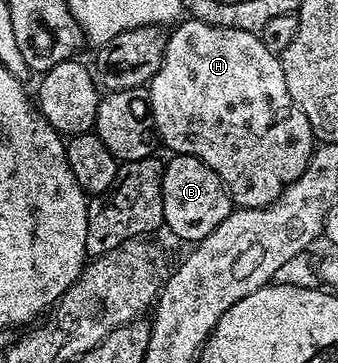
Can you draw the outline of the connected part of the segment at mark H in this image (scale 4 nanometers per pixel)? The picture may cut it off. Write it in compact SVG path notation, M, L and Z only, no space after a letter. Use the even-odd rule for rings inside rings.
M196 20L188 21L182 21L180 24L172 27L172 30L174 29L173 34L171 30L171 33L165 39L162 66L147 83L147 91L149 90L147 101L149 114L151 119L153 118L153 126L157 129L157 134L161 137L162 144L169 149L169 152L195 156L199 160L203 160L203 164L207 164L207 168L215 171L219 176L219 180L224 184L225 189L228 190L229 197L233 199L238 207L259 208L260 206L270 206L276 198L281 197L282 192L292 182L299 180L299 176L303 176L303 172L307 168L307 164L311 160L315 149L315 139L311 124L307 120L307 116L303 116L303 112L297 107L295 100L291 100L291 92L287 92L287 80L281 67L280 57L267 52L267 44L263 44L261 37L254 31L240 30L230 26L212 26L206 22L198 22Z

